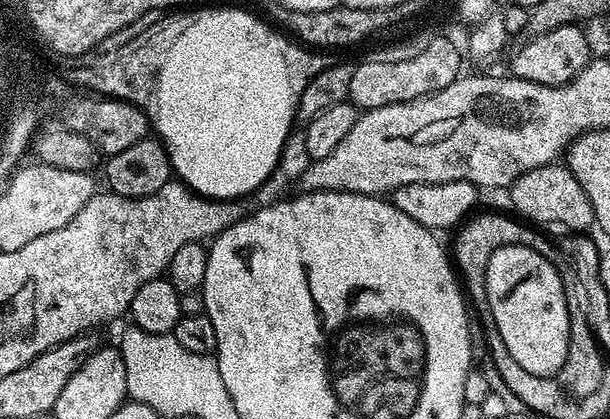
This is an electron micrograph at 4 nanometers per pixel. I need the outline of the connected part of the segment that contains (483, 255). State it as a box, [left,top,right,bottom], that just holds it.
[451,215,558,397]

